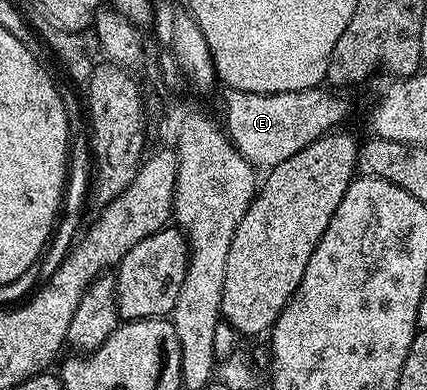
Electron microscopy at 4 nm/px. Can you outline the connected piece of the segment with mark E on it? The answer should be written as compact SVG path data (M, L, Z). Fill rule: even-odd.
M325 88L300 90L299 92L279 92L278 94L248 94L242 90L226 89L221 98L221 114L225 117L223 129L235 144L237 151L246 158L254 168L272 168L291 160L295 152L303 152L307 144L319 140L342 125L341 121L349 114L349 106L341 98L328 94Z

